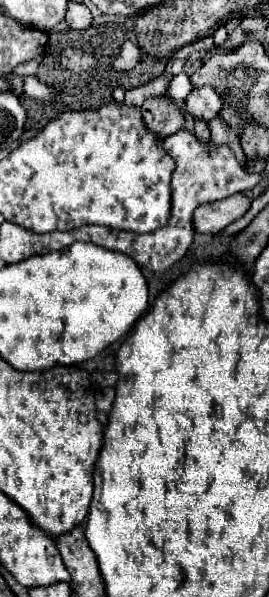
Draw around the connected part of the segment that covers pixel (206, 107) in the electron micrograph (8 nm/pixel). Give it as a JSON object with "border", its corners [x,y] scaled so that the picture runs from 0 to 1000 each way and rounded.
{"border":[[[781,142],[721,149],[691,166],[691,186],[714,189],[721,199],[781,203],[818,189],[818,183],[825,183],[825,166]]]}

